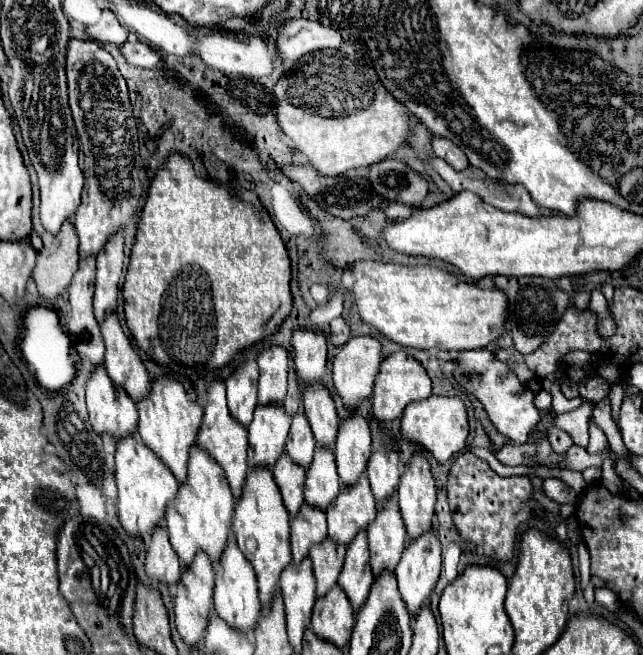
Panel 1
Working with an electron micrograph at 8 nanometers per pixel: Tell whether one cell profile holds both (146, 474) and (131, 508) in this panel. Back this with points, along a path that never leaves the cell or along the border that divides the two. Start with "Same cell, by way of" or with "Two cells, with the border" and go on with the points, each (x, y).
Same cell, by way of (132, 495)

